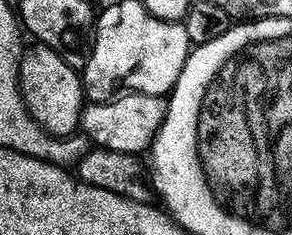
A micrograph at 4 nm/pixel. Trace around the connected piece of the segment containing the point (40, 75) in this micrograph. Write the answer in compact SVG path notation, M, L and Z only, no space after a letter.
M37 43L20 58L20 96L32 118L39 122L49 136L63 138L81 127L86 107L82 76L60 57L61 53L47 44Z

